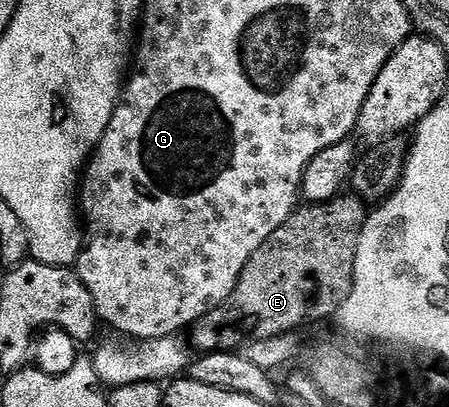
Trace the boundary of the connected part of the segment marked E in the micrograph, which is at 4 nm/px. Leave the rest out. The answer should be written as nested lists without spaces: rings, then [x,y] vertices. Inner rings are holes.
[[[341,195],[334,198],[333,201],[324,201],[320,205],[311,203],[301,204],[296,212],[290,215],[290,219],[286,224],[282,227],[278,227],[278,231],[274,231],[274,235],[270,235],[270,239],[266,239],[266,243],[262,243],[262,247],[258,247],[258,251],[254,251],[254,255],[248,260],[247,267],[242,271],[242,275],[238,279],[236,290],[233,291],[233,293],[231,293],[231,295],[229,295],[229,297],[227,297],[214,311],[210,311],[205,317],[198,319],[195,325],[191,326],[191,348],[200,355],[206,353],[219,353],[221,351],[236,351],[239,350],[249,338],[253,341],[261,341],[262,339],[270,339],[271,337],[282,337],[291,334],[293,332],[291,329],[296,329],[299,325],[304,325],[307,321],[314,320],[315,317],[320,321],[326,320],[327,317],[335,318],[337,314],[339,314],[340,306],[343,305],[352,290],[356,248],[360,242],[360,231],[364,228],[365,220],[365,202],[361,201],[360,198],[355,195]]]

